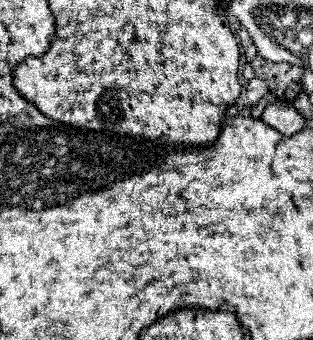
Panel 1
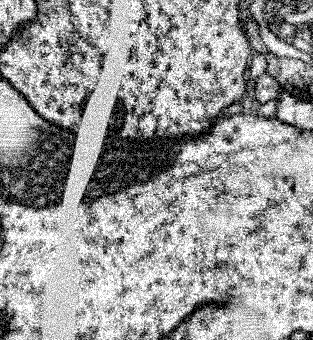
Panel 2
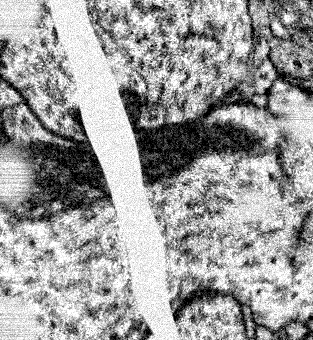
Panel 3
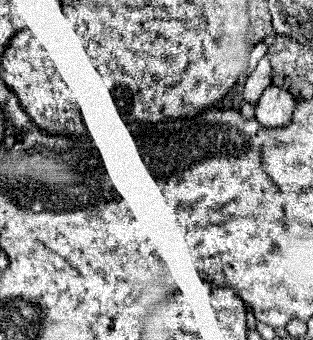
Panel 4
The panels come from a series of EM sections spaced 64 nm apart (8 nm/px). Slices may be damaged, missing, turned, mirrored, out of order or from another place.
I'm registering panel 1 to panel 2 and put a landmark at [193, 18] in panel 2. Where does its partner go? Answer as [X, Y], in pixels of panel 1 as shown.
[177, 12]

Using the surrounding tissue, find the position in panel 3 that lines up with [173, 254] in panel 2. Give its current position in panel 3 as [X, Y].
[178, 252]

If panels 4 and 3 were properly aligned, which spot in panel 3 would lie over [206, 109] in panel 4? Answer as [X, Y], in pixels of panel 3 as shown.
[206, 107]

